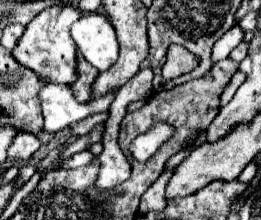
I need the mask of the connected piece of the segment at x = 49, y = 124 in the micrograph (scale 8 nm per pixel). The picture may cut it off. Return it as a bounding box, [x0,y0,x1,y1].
[39,83,112,132]

